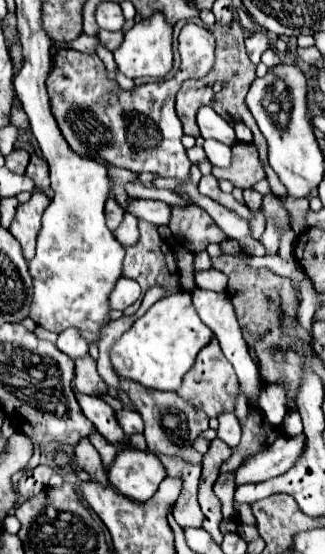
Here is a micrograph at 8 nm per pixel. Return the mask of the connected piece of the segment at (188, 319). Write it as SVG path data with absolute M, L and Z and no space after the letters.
M178 291L166 299L154 303L144 317L140 317L110 349L110 361L118 377L136 381L148 389L176 391L184 373L190 371L198 351L212 339L210 327L198 319L192 297L186 291Z

